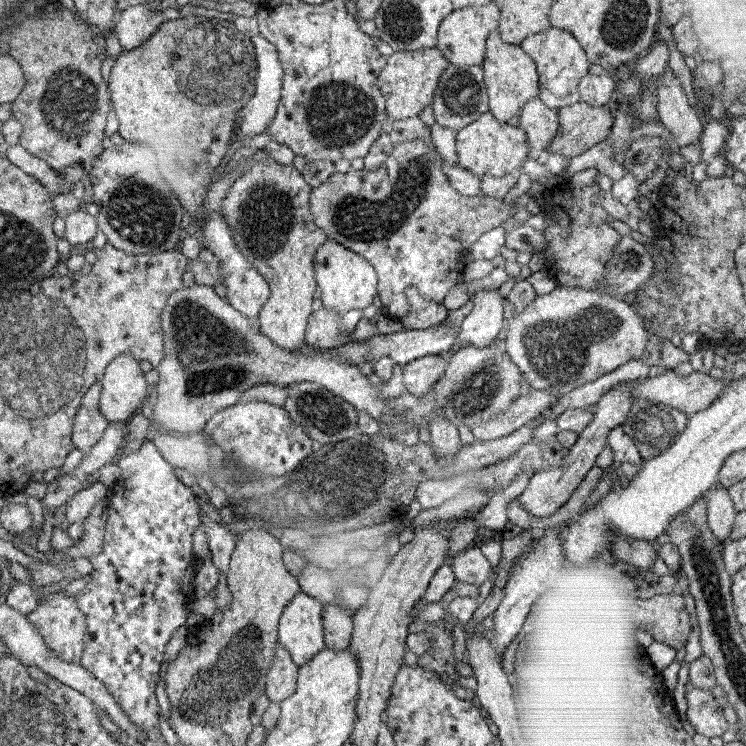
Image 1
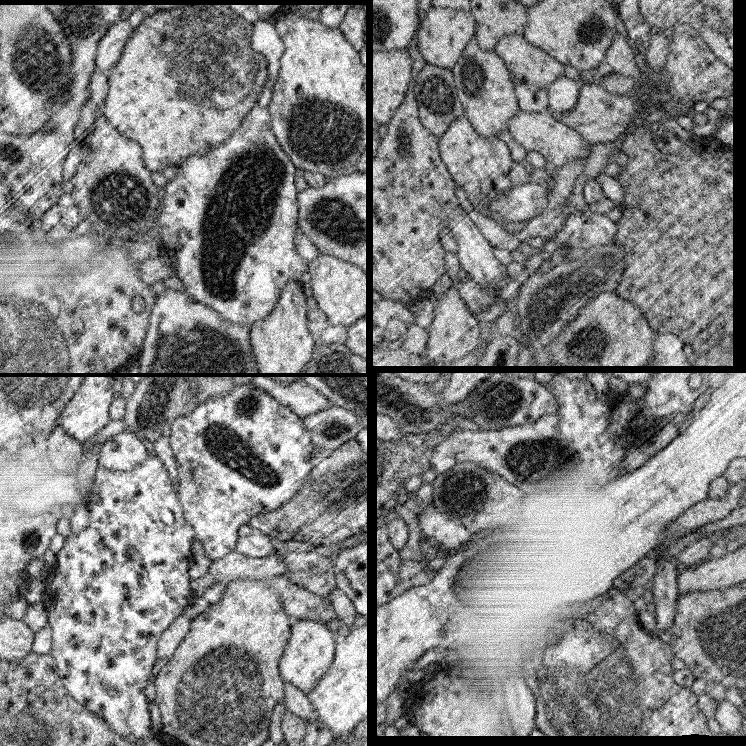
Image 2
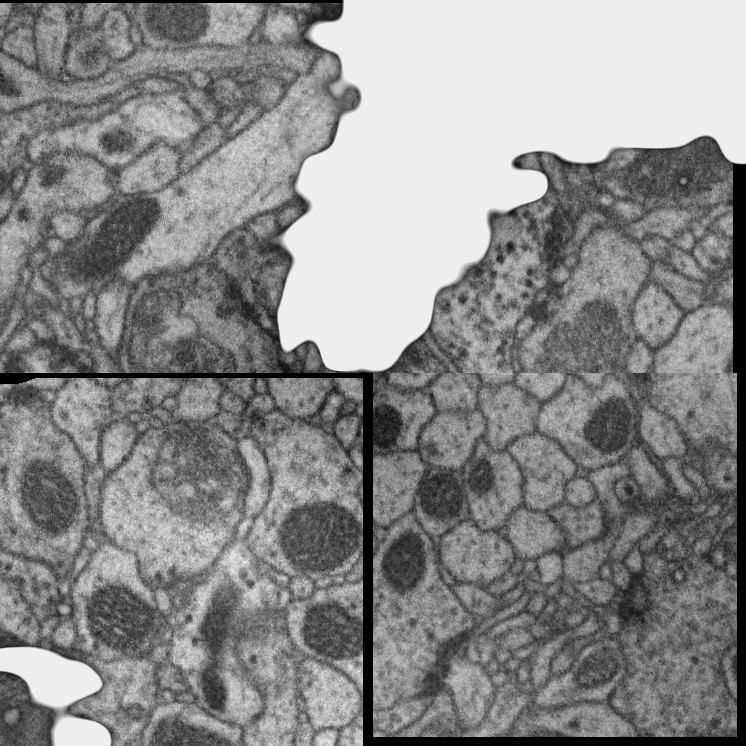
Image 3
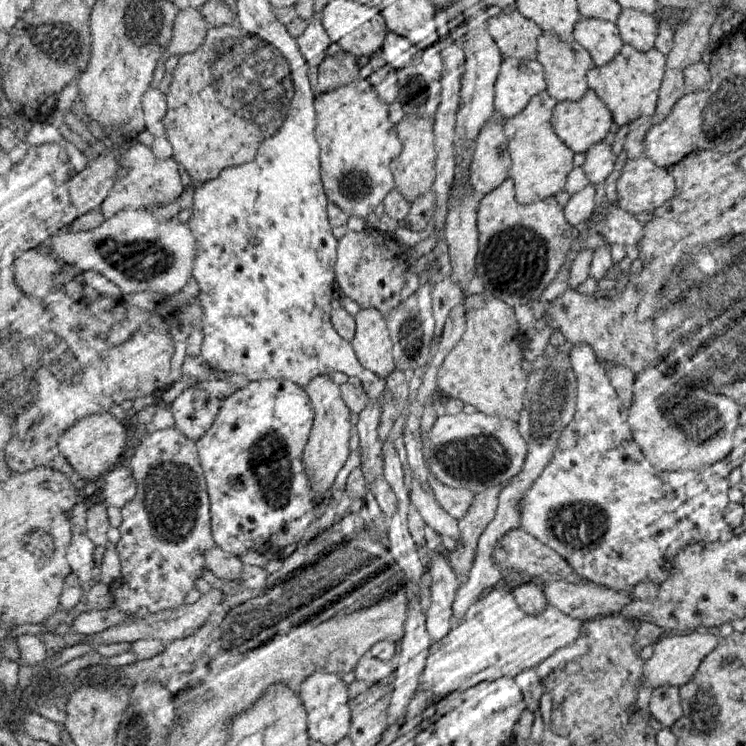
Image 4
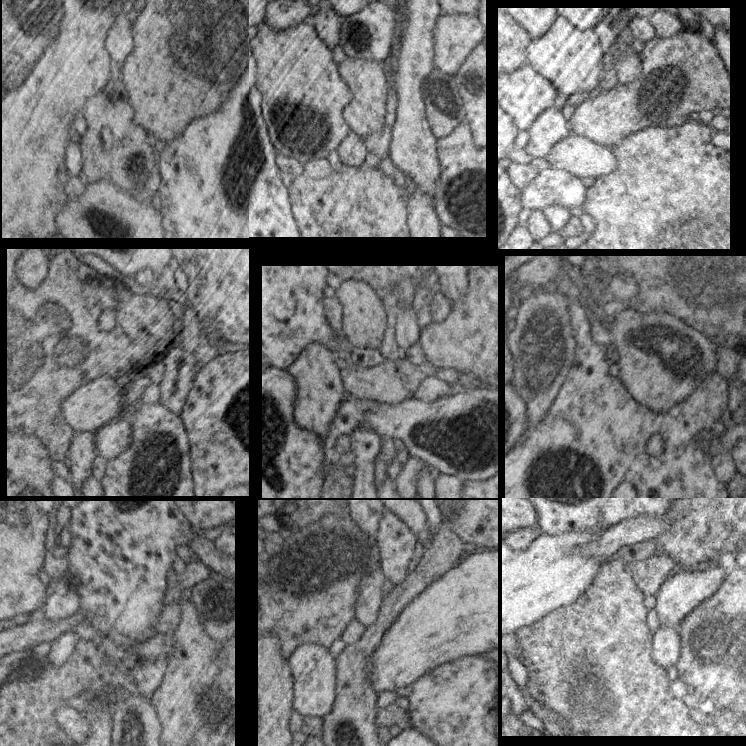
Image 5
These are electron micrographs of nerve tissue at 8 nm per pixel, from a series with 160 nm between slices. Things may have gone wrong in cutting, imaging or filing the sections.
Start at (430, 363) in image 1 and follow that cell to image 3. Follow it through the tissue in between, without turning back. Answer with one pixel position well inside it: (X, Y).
(20, 44)

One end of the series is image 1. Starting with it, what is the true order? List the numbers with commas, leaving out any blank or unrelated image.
1, 3, 2, 5, 4

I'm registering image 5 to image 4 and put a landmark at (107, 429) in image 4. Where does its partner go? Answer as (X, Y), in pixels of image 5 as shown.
(100, 391)

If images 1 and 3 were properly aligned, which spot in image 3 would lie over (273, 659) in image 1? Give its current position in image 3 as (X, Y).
(626, 332)

